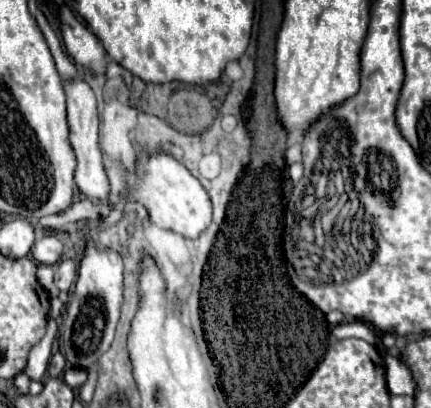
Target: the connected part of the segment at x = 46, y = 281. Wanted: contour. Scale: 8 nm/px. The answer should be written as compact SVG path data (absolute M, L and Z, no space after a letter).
M37 265L37 281L53 295L53 293L57 293L57 289L55 289L55 285L53 285L53 267L49 267L49 265Z

